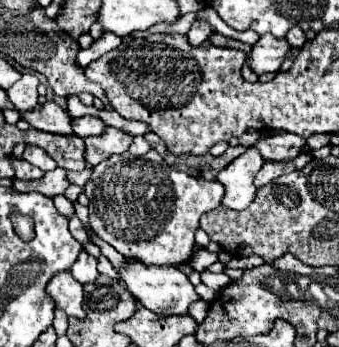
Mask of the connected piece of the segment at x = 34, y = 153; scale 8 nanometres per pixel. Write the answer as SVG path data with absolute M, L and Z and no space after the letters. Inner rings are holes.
M25 146L23 158L25 158L27 162L31 162L33 166L41 168L43 172L49 172L49 170L55 170L55 168L57 168L55 160L53 160L43 148L39 148L39 146Z

